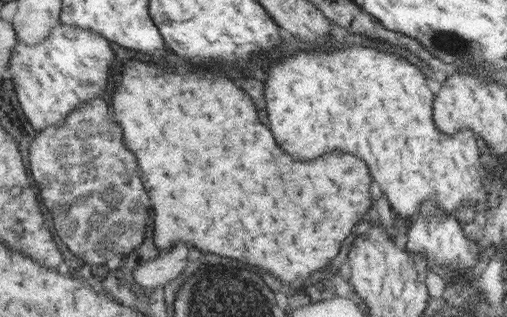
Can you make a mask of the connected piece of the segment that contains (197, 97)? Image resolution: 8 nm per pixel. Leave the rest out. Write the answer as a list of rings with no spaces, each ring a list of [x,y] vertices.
[[[131,60],[124,64],[121,80],[116,82],[115,92],[115,108],[119,114],[121,124],[125,126],[125,140],[129,140],[129,148],[133,148],[133,152],[137,152],[139,160],[141,160],[141,176],[145,176],[145,184],[149,184],[149,194],[155,202],[155,210],[157,210],[157,242],[161,246],[158,248],[173,248],[173,244],[177,240],[187,240],[187,242],[195,242],[195,246],[199,246],[201,250],[219,254],[219,256],[229,256],[241,262],[249,262],[253,266],[259,266],[263,270],[269,270],[273,276],[277,276],[281,282],[293,282],[293,280],[303,280],[307,278],[311,272],[327,266],[337,252],[341,250],[343,240],[351,234],[355,222],[367,212],[367,208],[371,206],[371,198],[369,198],[369,170],[367,164],[347,152],[329,152],[319,156],[317,160],[295,160],[293,156],[289,156],[287,152],[283,152],[271,130],[257,118],[257,108],[253,104],[253,100],[239,88],[233,84],[233,80],[229,80],[223,72],[219,70],[197,70],[191,72],[187,76],[181,76],[177,72],[167,72],[167,66],[157,64],[157,62],[141,62],[141,60]]]

